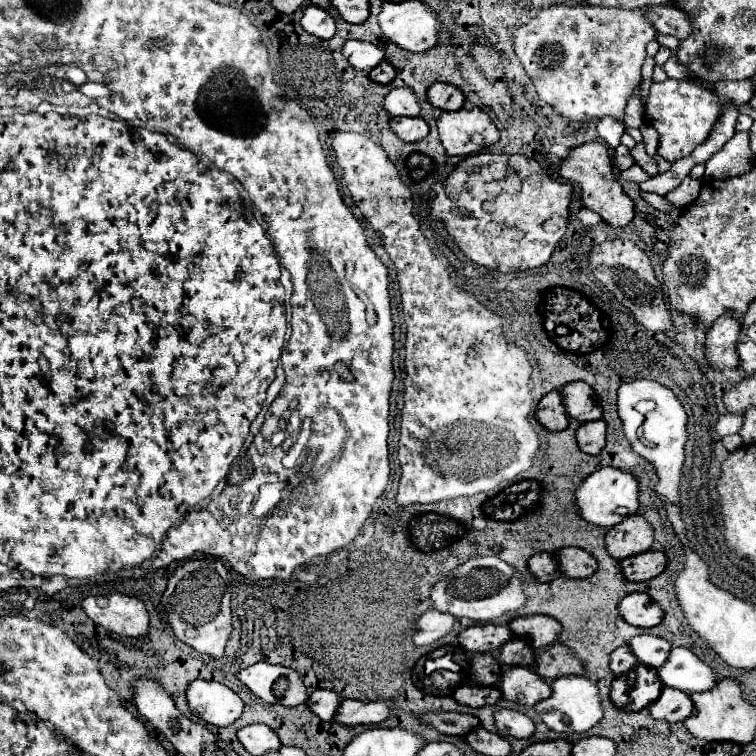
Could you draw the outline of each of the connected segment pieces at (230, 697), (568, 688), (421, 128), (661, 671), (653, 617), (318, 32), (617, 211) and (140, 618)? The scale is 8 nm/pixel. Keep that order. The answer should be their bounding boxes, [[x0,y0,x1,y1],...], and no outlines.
[[186,680,244,728],[534,676,602,734],[390,118,428,142],[656,648,718,694],[618,592,662,628],[300,6,336,40],[558,142,634,226],[80,594,148,638]]

